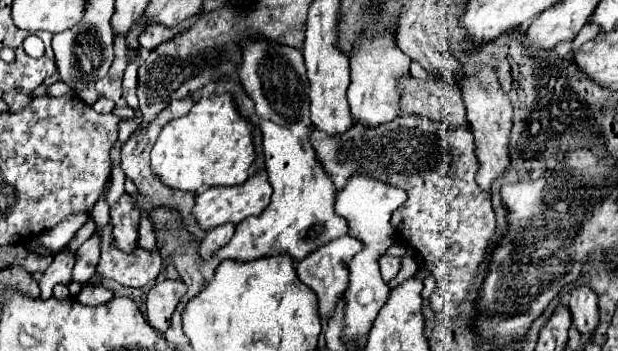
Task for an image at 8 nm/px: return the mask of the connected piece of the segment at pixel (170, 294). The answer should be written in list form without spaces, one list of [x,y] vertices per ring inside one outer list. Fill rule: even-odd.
[[[161,281],[147,293],[147,321],[157,333],[165,333],[171,315],[187,287],[181,281]]]

